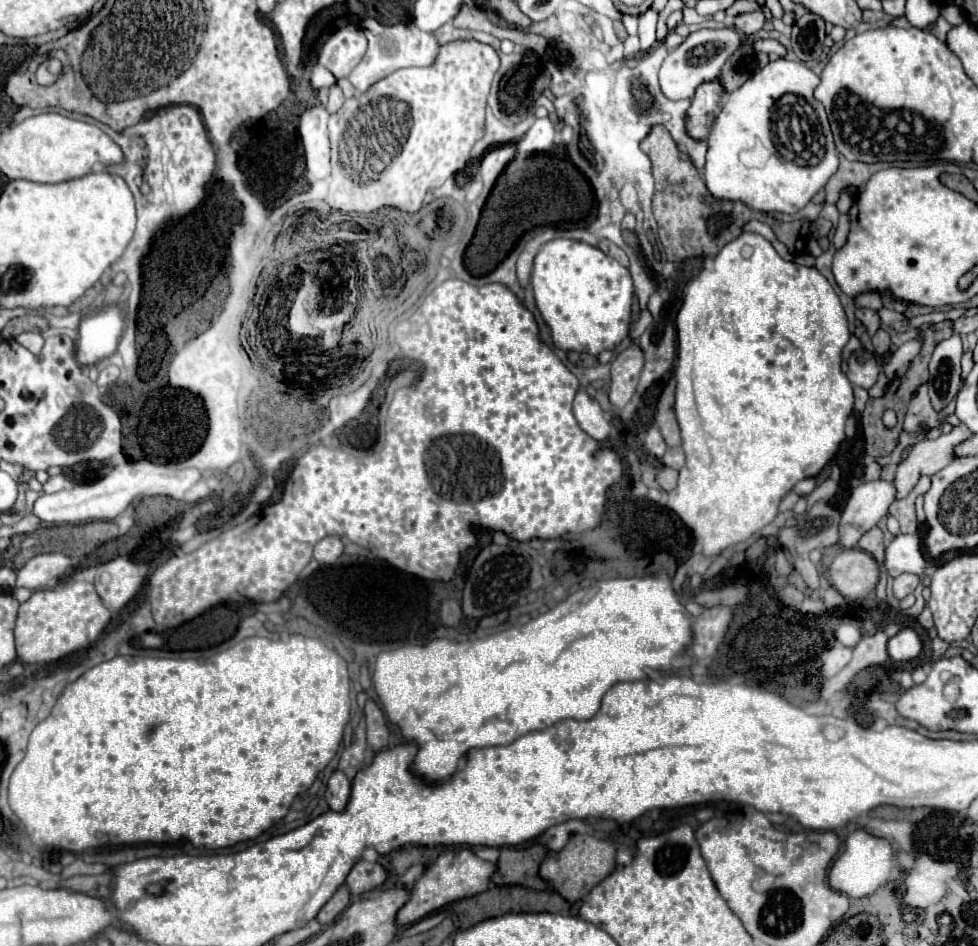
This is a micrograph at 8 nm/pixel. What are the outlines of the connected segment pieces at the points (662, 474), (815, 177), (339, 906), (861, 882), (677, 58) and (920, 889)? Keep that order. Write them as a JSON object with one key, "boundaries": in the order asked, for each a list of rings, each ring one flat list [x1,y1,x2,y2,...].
{"boundaries":[[[662,467,662,469,658,471,658,475,656,475,656,481,658,481,658,485,660,485,664,491,670,491,670,489,674,489,674,485,676,485,676,477,678,477,678,471,668,469,668,467]],[[776,59,754,73,740,89,732,91,710,131,704,179,708,191,724,201,742,201,754,211,796,213,824,189,828,179,838,171,838,151,824,107,814,99,820,77,802,63]],[[340,885,338,891,332,895,332,899,320,909,320,913,318,913,316,919,318,919,322,925,328,925,328,923,332,923,332,921,348,907,348,903,350,903,348,887,346,887,346,885]],[[854,831,846,839,844,853,834,861,828,881,830,887,834,887,836,891,844,891,848,897,866,897,888,881,892,869,894,869,894,857,890,843,884,839,870,837,866,831]],[[726,27,720,31,700,29,692,35,688,35,674,51,668,53,668,57,664,59,664,63,660,67,660,89,662,89,662,93,672,101,690,99,700,83,710,81,710,79,720,75,724,61,740,47,740,43,742,43,742,37,734,27]],[[918,855,916,867,906,873,906,895,904,905,928,907,942,899,946,881,960,875,960,867,954,861,936,861,932,855]]]}

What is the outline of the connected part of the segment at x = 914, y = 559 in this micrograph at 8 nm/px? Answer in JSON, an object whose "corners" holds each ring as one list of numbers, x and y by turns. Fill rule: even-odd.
{"corners":[[900,533,886,547,886,571,890,577,898,577,902,573,920,575,924,567,926,559,922,555,922,545,918,535]]}

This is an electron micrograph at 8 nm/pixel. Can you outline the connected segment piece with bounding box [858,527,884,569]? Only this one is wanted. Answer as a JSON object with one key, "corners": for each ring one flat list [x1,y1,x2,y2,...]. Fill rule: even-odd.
{"corners":[[872,527,868,533,864,533,862,539,858,541,858,547,862,551,870,553,882,569,882,565,884,565,884,545,882,545,882,531,878,527]]}

